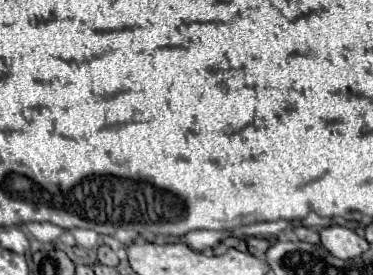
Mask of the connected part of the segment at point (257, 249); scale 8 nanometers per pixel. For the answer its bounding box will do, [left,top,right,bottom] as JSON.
[246,238,270,258]

